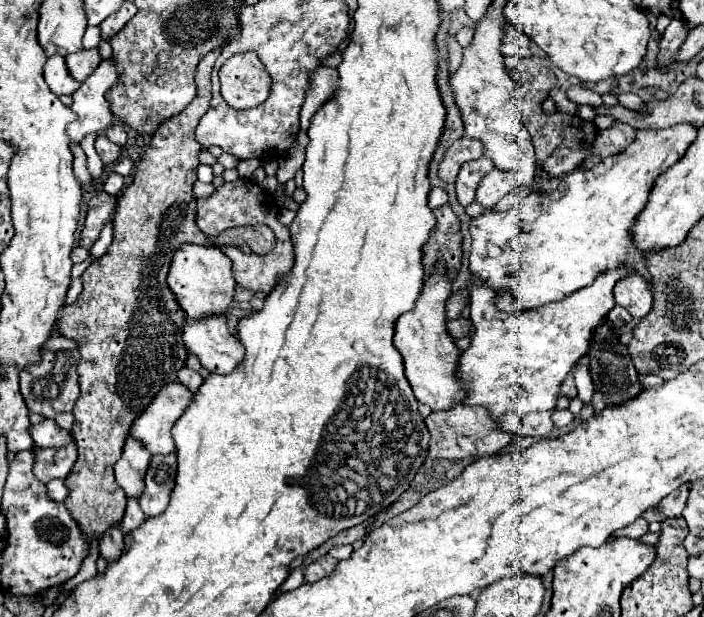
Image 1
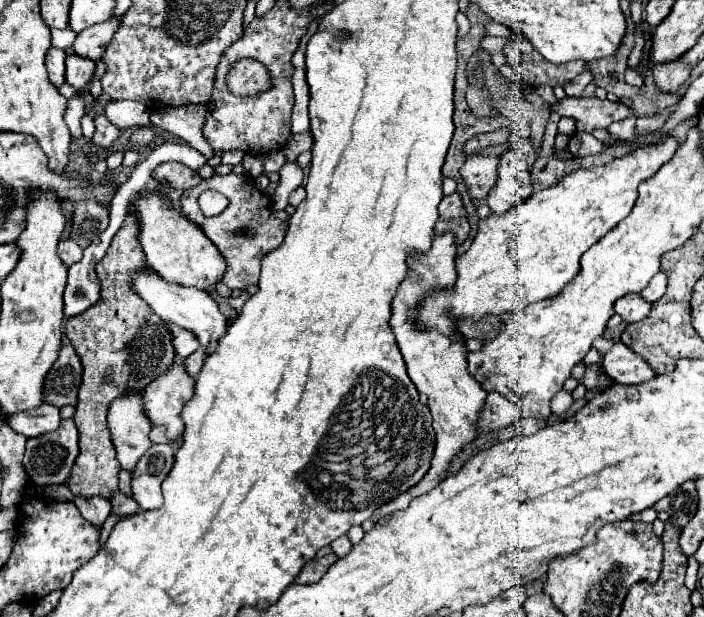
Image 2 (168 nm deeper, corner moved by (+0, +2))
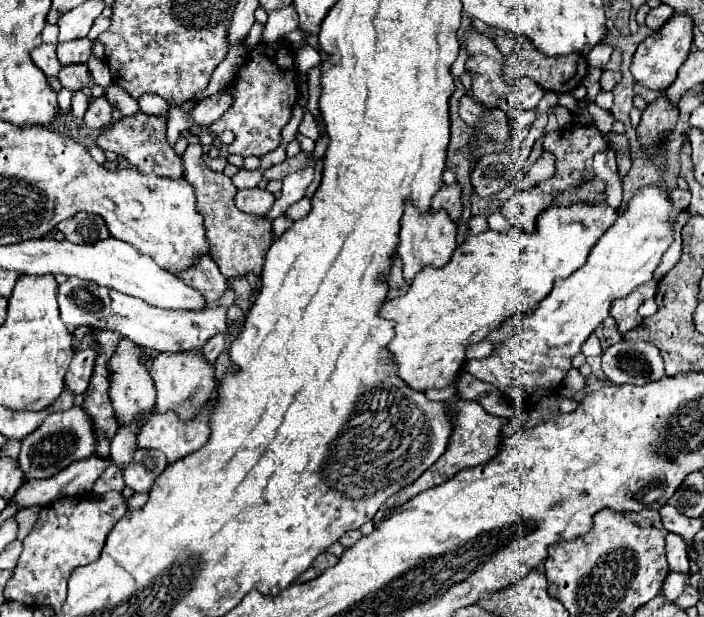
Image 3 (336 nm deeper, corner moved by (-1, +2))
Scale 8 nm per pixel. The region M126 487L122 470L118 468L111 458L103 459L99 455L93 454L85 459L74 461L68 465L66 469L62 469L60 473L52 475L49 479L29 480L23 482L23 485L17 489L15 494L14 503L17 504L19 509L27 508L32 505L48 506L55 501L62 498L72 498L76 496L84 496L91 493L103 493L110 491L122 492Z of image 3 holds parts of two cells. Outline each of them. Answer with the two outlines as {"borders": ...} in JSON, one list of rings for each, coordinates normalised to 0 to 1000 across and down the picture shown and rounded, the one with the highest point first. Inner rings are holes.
{"borders":[[[[136,736],[105,747],[70,776],[33,781],[18,814],[31,825],[45,818],[68,820],[88,807],[129,801],[134,781],[156,750],[158,742],[146,744]]],[[[159,749],[134,781],[131,799],[173,797],[173,793],[178,789],[179,781],[176,780],[172,759],[168,759],[168,755]]]]}

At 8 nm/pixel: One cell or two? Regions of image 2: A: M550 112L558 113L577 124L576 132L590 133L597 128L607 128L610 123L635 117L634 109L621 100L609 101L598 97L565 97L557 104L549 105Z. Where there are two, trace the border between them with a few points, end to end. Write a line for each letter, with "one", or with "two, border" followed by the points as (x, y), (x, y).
A: one

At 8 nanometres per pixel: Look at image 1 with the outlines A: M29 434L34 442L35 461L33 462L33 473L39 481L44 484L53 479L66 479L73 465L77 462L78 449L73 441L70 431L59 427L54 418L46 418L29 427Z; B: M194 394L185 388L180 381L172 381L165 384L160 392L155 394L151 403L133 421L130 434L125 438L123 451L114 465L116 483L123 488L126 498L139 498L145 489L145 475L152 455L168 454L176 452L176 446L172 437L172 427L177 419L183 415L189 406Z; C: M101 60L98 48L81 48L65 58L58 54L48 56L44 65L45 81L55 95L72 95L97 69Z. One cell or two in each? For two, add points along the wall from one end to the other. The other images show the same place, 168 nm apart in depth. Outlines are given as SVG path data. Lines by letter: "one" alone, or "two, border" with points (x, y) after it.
A: two, border (72, 441), (59, 447), (34, 446)
B: two, border (130, 434), (141, 443), (152, 454)
C: two, border (65, 58), (66, 69), (79, 84)

